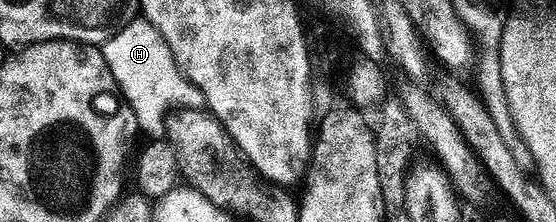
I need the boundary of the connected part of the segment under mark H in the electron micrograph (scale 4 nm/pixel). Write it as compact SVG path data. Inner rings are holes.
M134 19L126 23L115 35L111 35L100 46L101 54L105 56L106 67L114 77L114 83L123 98L124 104L133 108L133 117L137 125L146 133L146 138L161 139L165 135L165 114L174 107L178 109L205 109L205 97L200 89L185 76L177 66L177 60L169 61L171 47L167 43L161 45L164 39L159 31L147 20Z

